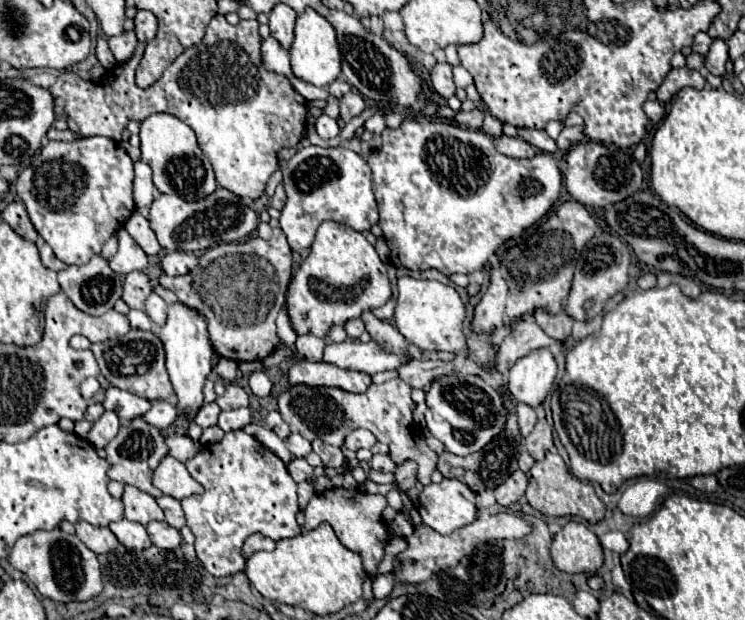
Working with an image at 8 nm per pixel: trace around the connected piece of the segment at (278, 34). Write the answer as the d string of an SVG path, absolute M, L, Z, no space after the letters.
M277 4L269 14L271 36L281 44L281 48L289 50L293 44L293 28L295 28L295 10L287 4Z

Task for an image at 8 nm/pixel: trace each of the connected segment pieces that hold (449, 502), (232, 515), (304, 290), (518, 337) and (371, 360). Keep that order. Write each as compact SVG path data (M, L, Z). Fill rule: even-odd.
M443 478L441 484L427 484L419 496L417 510L427 526L431 526L439 534L451 534L457 528L463 528L471 524L477 518L477 506L475 506L475 494L469 490L467 484L461 484L455 478Z
M235 430L227 432L223 440L215 444L203 446L191 460L185 462L189 474L205 488L203 496L191 496L183 498L183 512L187 518L187 526L195 534L195 550L197 558L205 566L205 570L213 576L233 576L235 572L241 572L245 568L245 556L243 556L243 542L247 536L261 532L273 540L293 538L301 534L301 528L295 520L297 516L297 484L287 472L287 466L279 456L275 456L269 448L265 448L255 436Z
M323 222L317 230L309 256L303 260L303 264L295 272L295 278L289 284L287 310L289 310L291 322L293 322L293 328L297 334L311 332L319 338L325 338L333 324L343 326L349 318L359 318L363 310L373 310L377 306L383 306L389 298L391 298L391 286L389 286L389 278L387 278L387 268L379 260L375 248L365 240L365 236L343 224Z
M531 316L523 322L519 322L515 326L515 330L501 342L499 354L493 362L493 366L499 372L505 372L517 358L525 356L527 352L531 352L535 348L543 348L543 346L557 346L557 344L559 342L553 340L551 336L547 336Z
M347 338L341 344L331 342L325 348L323 360L329 364L335 364L345 370L357 370L367 374L377 374L383 370L397 370L399 366L405 366L411 362L411 356L407 354L389 354L385 352L377 342L357 342Z

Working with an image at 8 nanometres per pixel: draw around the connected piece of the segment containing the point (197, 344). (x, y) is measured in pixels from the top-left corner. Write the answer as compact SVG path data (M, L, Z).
M175 302L169 306L167 322L159 332L159 338L161 338L165 352L167 352L167 372L171 376L175 394L179 398L179 410L185 416L191 416L203 404L203 384L207 380L207 374L213 368L211 366L213 344L209 340L207 320L195 308L189 308L183 302Z

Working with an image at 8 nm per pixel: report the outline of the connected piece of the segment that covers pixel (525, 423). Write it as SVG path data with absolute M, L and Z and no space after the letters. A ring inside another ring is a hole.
M517 404L517 416L519 416L519 428L521 428L521 436L529 436L535 422L537 422L537 414L535 408L529 408L527 404Z

